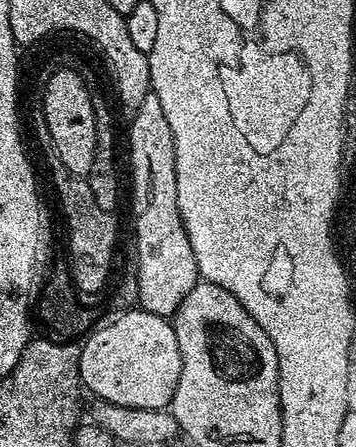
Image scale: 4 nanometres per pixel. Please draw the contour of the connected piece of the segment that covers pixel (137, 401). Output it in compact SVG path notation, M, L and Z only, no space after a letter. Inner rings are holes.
M125 309L120 314L118 319L111 320L106 327L101 325L90 331L84 342L80 344L81 359L77 363L77 368L81 374L84 390L87 389L91 394L97 395L93 397L98 400L124 407L168 408L173 401L175 385L179 385L179 369L181 368L179 341L175 341L175 329L172 322L166 316L140 309Z

